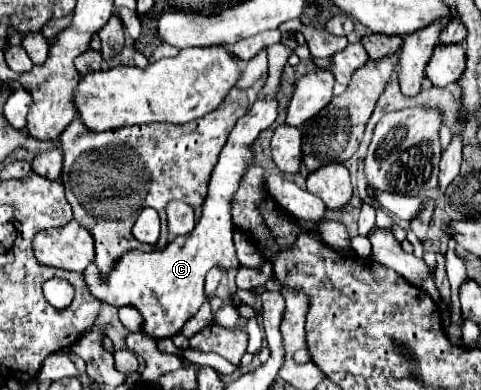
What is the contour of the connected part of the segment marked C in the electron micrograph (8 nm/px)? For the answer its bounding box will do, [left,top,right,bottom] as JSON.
[84,97,278,339]

